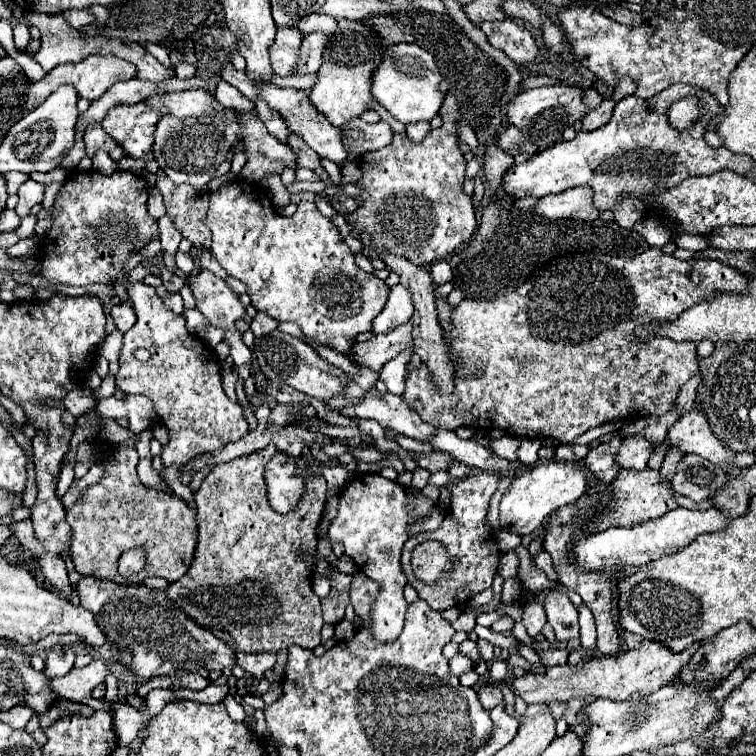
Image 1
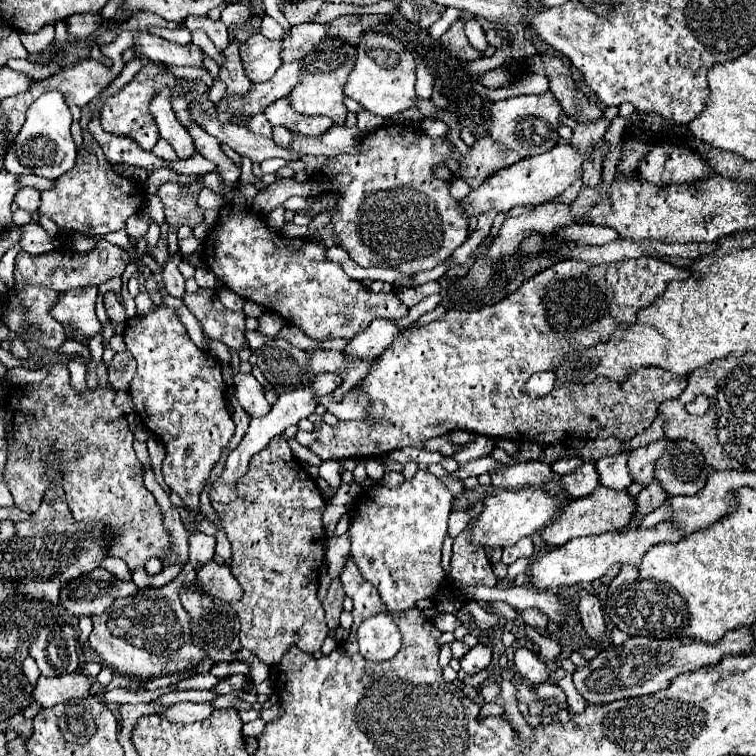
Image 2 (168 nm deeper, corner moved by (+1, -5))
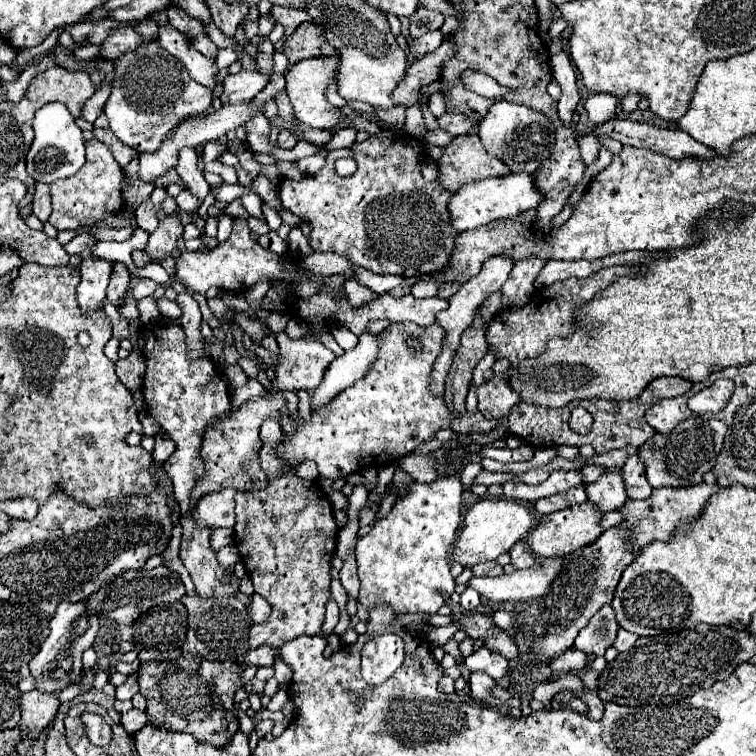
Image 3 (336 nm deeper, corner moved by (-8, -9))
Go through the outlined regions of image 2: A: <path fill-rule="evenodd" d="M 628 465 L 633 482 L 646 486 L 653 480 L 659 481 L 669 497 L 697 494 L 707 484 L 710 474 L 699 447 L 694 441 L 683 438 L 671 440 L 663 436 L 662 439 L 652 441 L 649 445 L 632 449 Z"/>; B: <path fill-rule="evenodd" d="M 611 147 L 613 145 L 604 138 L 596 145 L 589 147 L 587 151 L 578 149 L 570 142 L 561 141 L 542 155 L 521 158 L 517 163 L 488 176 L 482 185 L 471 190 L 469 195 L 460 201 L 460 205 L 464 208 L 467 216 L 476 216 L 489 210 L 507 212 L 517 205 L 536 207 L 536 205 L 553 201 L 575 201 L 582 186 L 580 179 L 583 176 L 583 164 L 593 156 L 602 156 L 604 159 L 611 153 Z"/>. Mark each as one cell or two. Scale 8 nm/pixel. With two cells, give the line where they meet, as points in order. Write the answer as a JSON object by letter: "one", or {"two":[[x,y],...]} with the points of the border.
{"A":{"two":[[672,440],[655,462],[655,479]]},"B":{"two":[[579,180],[575,180],[553,200]]}}

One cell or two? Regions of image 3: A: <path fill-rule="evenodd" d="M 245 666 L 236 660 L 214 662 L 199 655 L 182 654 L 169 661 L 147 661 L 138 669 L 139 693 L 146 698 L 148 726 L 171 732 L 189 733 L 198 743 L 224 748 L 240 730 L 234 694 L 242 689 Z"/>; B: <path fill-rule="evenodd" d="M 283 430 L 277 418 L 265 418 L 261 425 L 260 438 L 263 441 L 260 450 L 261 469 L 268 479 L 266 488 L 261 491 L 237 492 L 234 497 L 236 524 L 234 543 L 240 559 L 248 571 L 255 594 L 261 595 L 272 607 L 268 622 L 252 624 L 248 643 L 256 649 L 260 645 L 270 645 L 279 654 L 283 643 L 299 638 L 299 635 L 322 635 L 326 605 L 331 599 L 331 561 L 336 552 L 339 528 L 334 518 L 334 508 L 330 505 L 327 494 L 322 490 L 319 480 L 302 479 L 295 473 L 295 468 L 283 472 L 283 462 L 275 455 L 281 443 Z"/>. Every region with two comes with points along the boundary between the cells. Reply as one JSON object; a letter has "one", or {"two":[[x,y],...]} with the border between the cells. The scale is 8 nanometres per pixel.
{"A":"one","B":"one"}

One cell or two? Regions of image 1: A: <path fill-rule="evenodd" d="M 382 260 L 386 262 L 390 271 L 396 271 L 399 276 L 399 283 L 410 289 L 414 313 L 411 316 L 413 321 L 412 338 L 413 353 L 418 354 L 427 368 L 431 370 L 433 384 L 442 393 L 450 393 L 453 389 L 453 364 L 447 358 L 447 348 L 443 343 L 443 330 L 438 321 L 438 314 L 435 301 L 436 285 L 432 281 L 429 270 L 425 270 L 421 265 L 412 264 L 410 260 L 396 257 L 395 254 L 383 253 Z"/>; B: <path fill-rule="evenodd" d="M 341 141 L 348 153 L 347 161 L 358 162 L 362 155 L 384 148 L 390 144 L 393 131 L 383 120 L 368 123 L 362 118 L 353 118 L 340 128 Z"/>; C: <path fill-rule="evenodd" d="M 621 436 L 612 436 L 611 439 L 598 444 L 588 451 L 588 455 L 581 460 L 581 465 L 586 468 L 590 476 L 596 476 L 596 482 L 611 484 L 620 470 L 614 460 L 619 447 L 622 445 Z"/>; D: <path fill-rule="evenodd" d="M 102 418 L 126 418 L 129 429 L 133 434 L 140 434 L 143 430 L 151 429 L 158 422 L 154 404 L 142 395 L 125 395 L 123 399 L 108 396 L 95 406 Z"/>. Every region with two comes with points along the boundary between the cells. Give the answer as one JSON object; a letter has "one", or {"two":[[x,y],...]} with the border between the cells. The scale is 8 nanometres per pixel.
{"A":"one","B":"one","C":"one","D":"one"}

